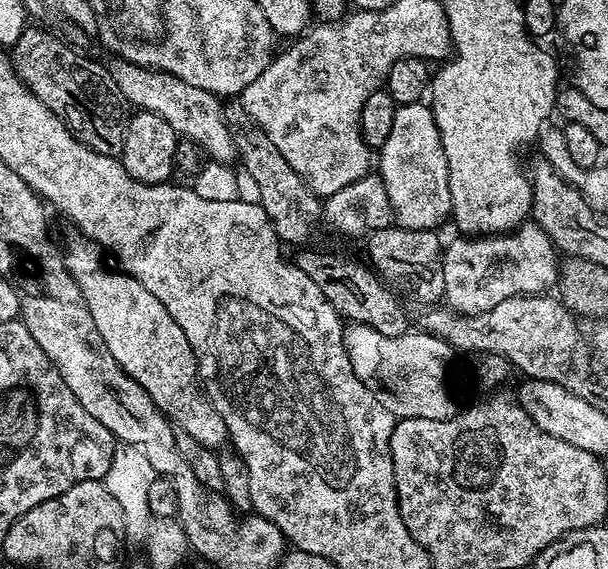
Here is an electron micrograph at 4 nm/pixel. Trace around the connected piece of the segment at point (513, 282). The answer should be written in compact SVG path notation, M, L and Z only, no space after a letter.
M525 221L522 226L504 235L458 238L444 248L443 254L444 300L446 306L456 314L480 315L509 297L544 294L558 282L561 273L559 253L548 235L534 221Z

